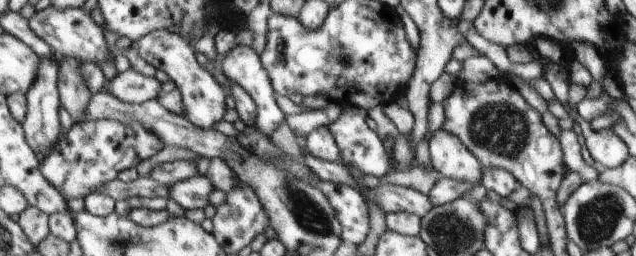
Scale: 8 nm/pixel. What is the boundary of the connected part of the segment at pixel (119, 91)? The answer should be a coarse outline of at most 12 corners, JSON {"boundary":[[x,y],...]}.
{"boundary":[[135,69],[107,83],[122,101],[145,104],[163,95],[163,83]]}

